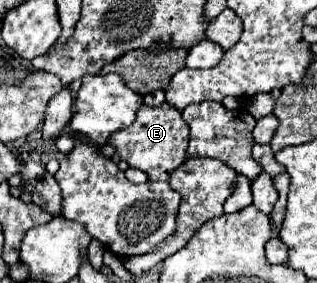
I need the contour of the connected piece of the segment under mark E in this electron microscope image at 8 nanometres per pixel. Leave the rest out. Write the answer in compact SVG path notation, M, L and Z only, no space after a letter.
M164 103L160 107L142 105L136 113L134 125L112 135L110 143L116 147L118 155L130 165L148 175L150 181L168 181L172 171L176 171L186 161L188 147L188 125L182 119L182 113L172 105Z

